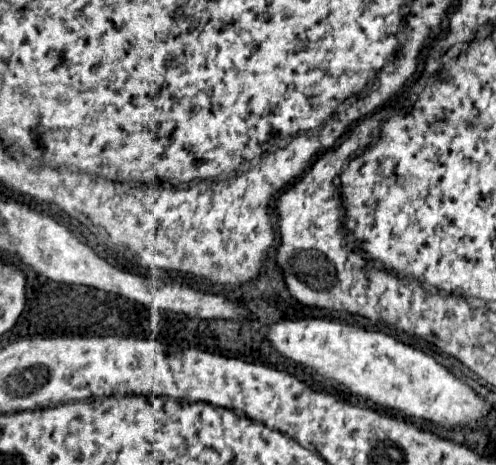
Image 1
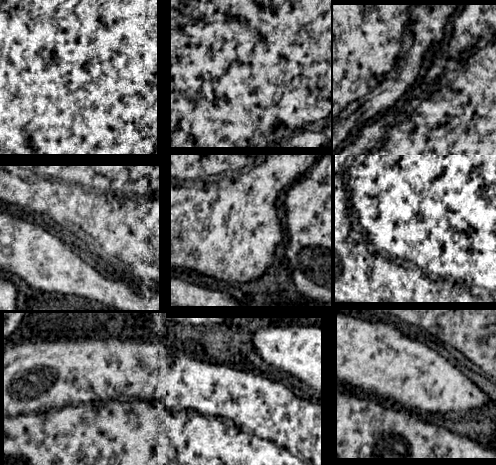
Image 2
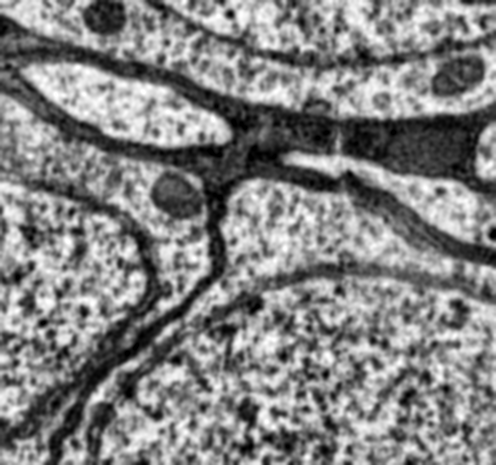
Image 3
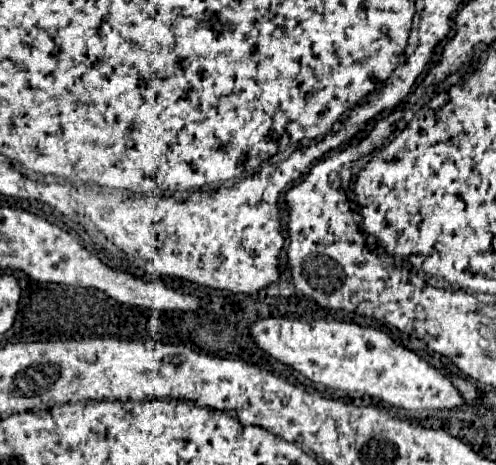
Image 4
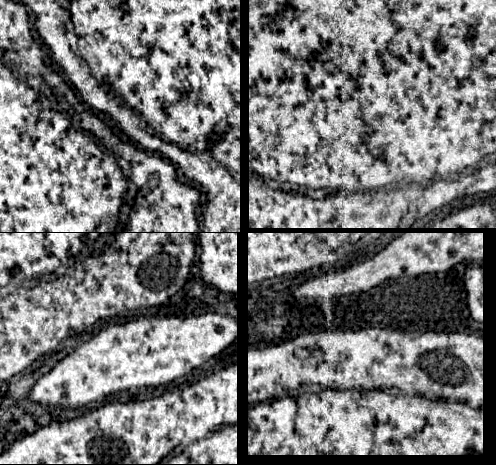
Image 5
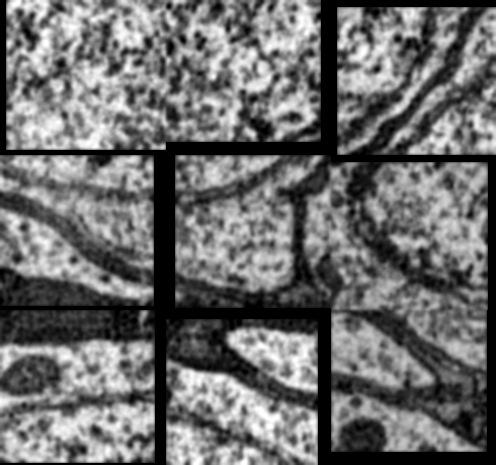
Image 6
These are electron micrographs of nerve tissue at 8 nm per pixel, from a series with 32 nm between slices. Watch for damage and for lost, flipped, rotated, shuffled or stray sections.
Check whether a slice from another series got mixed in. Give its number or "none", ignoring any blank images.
none

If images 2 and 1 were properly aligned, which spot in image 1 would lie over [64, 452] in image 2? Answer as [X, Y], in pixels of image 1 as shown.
[60, 449]

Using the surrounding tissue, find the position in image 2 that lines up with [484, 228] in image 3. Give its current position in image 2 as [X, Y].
[5, 237]

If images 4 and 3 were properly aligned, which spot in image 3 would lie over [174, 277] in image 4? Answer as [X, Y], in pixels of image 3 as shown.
[320, 185]

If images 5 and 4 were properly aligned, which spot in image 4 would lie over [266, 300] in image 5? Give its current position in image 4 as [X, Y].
[215, 311]

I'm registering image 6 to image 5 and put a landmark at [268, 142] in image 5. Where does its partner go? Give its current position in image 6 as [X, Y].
[217, 133]

